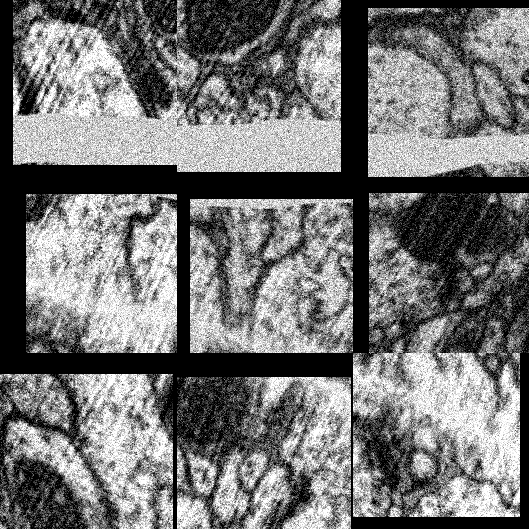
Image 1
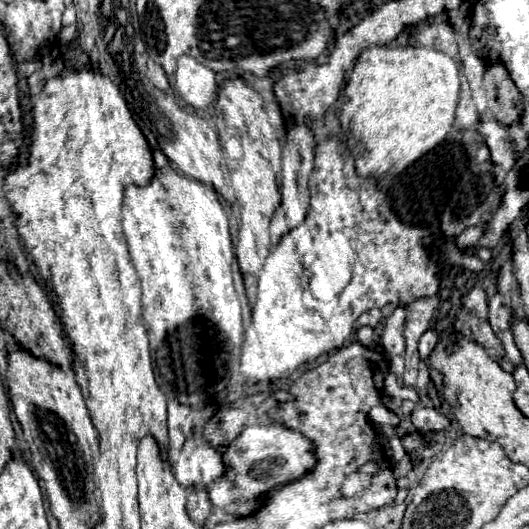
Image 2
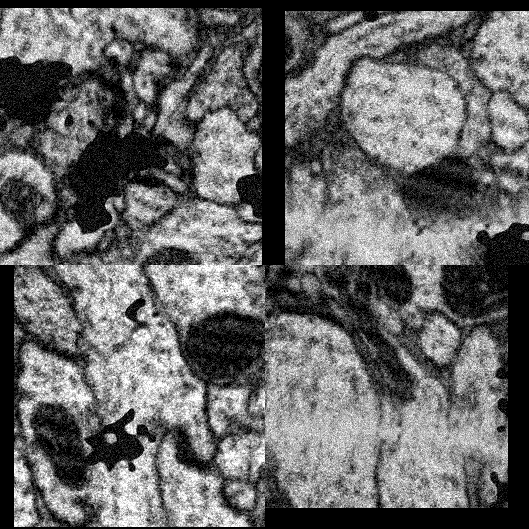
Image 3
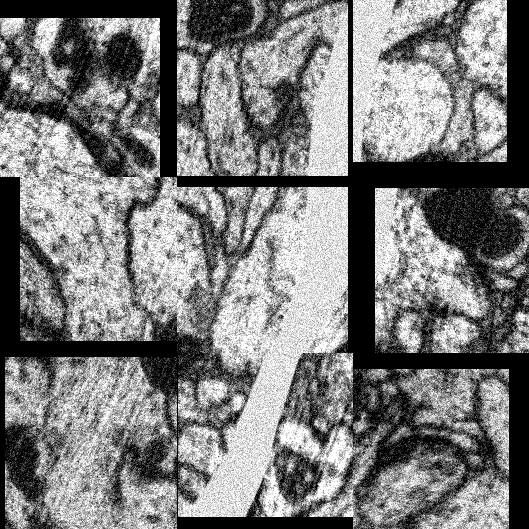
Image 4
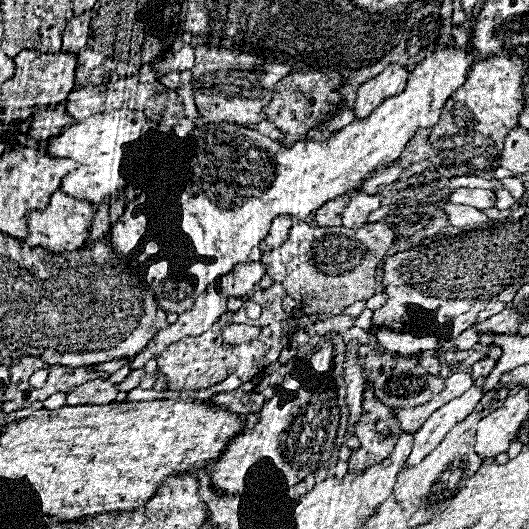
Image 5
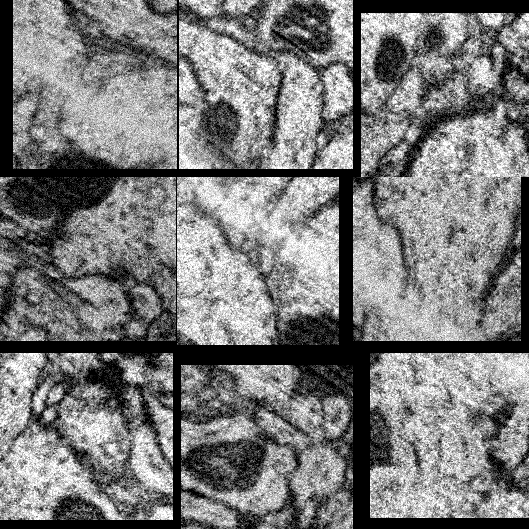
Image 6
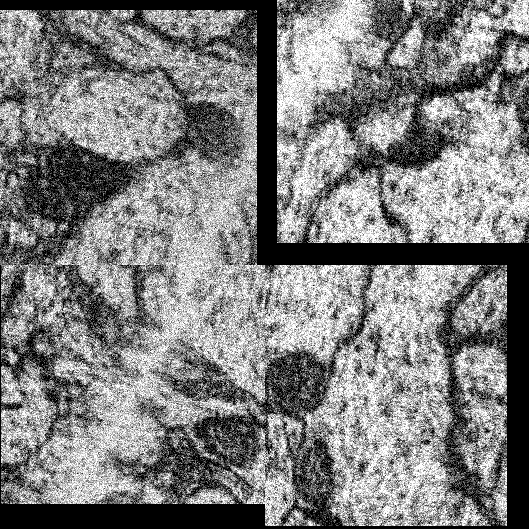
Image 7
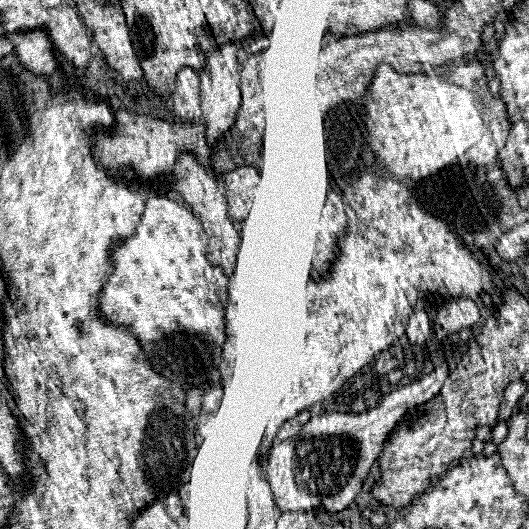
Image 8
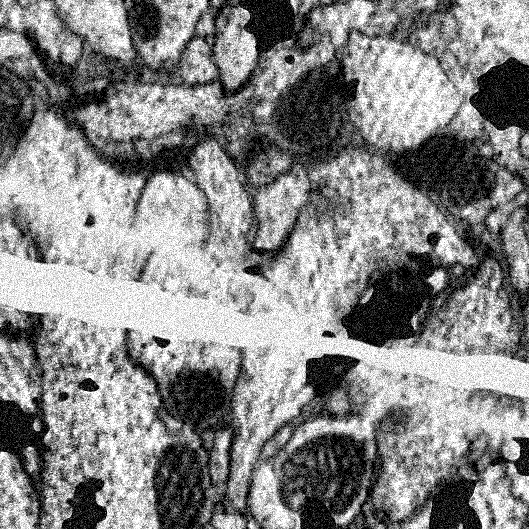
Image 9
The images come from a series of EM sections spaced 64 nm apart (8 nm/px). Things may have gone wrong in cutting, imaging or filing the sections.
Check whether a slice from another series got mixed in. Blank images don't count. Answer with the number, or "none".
5

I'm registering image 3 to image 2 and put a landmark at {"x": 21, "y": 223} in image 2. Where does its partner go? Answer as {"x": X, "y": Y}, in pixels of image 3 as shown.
{"x": 282, "y": 473}

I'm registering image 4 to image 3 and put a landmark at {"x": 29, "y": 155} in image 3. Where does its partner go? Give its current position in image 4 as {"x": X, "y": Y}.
{"x": 295, "y": 425}

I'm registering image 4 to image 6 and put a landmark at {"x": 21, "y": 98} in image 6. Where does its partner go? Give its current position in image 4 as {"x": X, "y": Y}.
{"x": 492, "y": 100}

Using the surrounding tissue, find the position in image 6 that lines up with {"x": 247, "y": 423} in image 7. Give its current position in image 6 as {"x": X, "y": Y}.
{"x": 250, "y": 439}

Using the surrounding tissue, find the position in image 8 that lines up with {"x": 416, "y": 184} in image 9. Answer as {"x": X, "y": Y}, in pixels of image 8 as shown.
{"x": 433, "y": 213}

